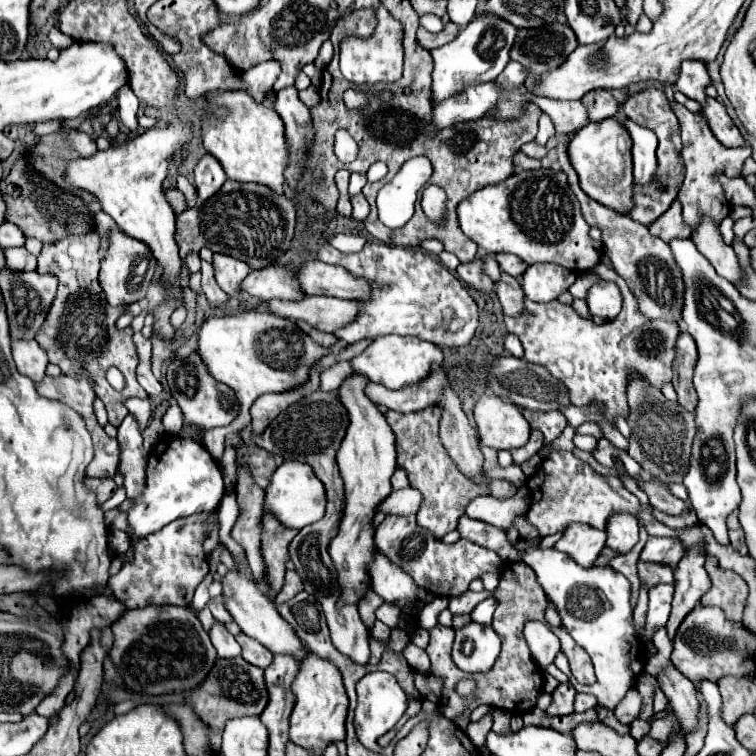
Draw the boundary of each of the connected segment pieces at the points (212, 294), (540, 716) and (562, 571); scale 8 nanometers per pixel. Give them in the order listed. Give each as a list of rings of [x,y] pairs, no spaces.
[[[202,261],[202,291],[204,291],[210,307],[218,307],[218,305],[228,301],[228,295],[214,281],[214,267],[212,267],[212,263],[206,263],[206,261]]]
[[[534,711],[534,713],[526,713],[526,715],[524,715],[524,725],[542,725],[542,727],[552,727],[554,723],[552,723],[550,717],[544,715],[542,711]]]
[[[520,515],[512,521],[510,529],[508,529],[508,541],[512,543],[512,547],[516,547],[516,551],[520,553],[520,559],[526,561],[534,573],[538,575],[538,583],[542,585],[544,593],[548,595],[548,599],[552,601],[552,605],[556,607],[560,619],[562,619],[562,625],[566,627],[566,631],[572,635],[572,639],[576,641],[576,645],[580,645],[592,659],[592,665],[594,665],[594,671],[596,671],[596,683],[594,685],[580,685],[572,673],[570,673],[570,665],[568,665],[568,659],[562,659],[562,653],[558,653],[554,665],[558,669],[562,669],[568,677],[570,677],[570,683],[574,685],[574,689],[578,693],[592,693],[598,697],[598,703],[608,707],[608,709],[616,709],[616,705],[624,699],[626,691],[635,686],[636,677],[638,673],[642,671],[644,667],[644,647],[642,643],[638,641],[636,637],[636,631],[634,631],[634,625],[632,625],[632,609],[630,609],[630,581],[614,571],[612,567],[592,567],[592,569],[586,569],[586,567],[580,567],[570,555],[554,549],[554,547],[540,547],[540,541],[542,541],[542,535],[538,533],[538,529],[534,529],[534,525],[530,525],[526,521],[526,515]]]

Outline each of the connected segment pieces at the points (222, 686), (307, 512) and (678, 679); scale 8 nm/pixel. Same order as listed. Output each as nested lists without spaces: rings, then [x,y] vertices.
[[[242,657],[234,659],[218,659],[206,681],[192,693],[186,693],[186,699],[194,703],[196,715],[210,725],[210,741],[212,741],[212,751],[220,753],[220,737],[224,723],[234,717],[248,717],[248,715],[260,715],[262,709],[266,707],[268,693],[266,693],[266,683],[264,683],[264,671],[260,667],[254,667],[246,663]]]
[[[284,461],[272,475],[272,483],[266,489],[264,507],[272,511],[282,521],[282,525],[292,527],[292,529],[302,529],[324,517],[326,491],[310,465],[300,463],[300,461]]]
[[[668,663],[668,667],[662,673],[658,673],[656,679],[660,683],[660,689],[668,697],[668,701],[682,725],[682,731],[688,735],[692,731],[692,727],[696,725],[696,715],[698,715],[698,707],[700,707],[696,687],[672,663]]]

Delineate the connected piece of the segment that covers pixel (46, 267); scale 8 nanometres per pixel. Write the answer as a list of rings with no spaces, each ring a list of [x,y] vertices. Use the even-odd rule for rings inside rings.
[[[88,233],[82,237],[68,237],[64,243],[56,247],[44,247],[38,255],[38,273],[50,273],[58,277],[58,293],[54,299],[54,305],[48,313],[48,319],[38,333],[36,341],[46,351],[48,361],[58,365],[64,375],[78,375],[84,369],[90,373],[94,391],[102,399],[108,411],[108,421],[118,427],[122,419],[128,415],[128,409],[122,405],[128,397],[140,397],[148,399],[148,393],[138,385],[136,381],[136,365],[138,365],[138,353],[136,345],[132,341],[132,329],[126,327],[124,331],[116,329],[116,319],[126,311],[126,307],[110,307],[104,299],[104,293],[98,283],[98,245],[100,239],[96,233]],[[70,257],[78,257],[70,261]],[[58,261],[70,261],[70,263],[58,263]],[[118,367],[126,377],[126,389],[114,391],[110,383],[106,381],[106,369]]]

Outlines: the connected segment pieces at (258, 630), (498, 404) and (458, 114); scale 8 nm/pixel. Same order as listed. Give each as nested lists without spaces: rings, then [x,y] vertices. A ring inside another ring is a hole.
[[[230,571],[222,577],[222,585],[224,585],[224,597],[226,597],[226,609],[230,611],[230,615],[234,617],[234,621],[240,625],[242,633],[246,633],[248,637],[260,641],[268,651],[272,651],[274,655],[276,653],[288,653],[292,655],[298,663],[302,661],[302,657],[306,657],[308,653],[308,647],[302,645],[300,637],[294,633],[294,629],[290,629],[290,623],[286,623],[274,601],[270,601],[264,591],[254,583],[250,581],[244,573],[238,573],[238,571]]]
[[[482,395],[474,407],[480,443],[494,449],[516,449],[526,445],[530,425],[522,409],[514,403],[504,403],[496,395]]]
[[[494,83],[474,85],[460,93],[458,97],[450,97],[432,109],[432,127],[446,129],[456,123],[474,121],[488,113],[488,109],[496,103],[500,91]]]

